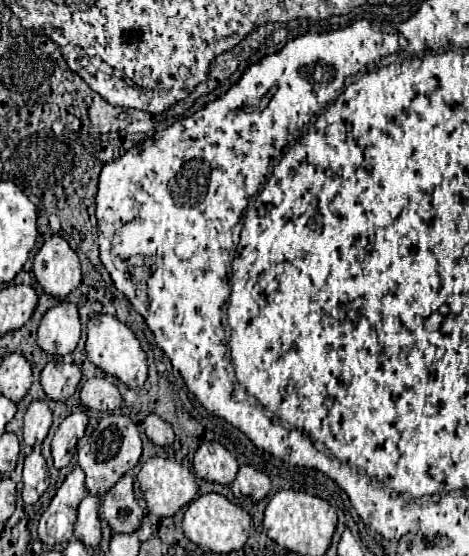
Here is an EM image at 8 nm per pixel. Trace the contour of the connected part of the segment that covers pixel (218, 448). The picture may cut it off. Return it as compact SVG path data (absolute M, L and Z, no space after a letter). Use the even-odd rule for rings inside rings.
M204 442L196 450L194 470L208 482L230 484L238 472L238 462L220 442Z

